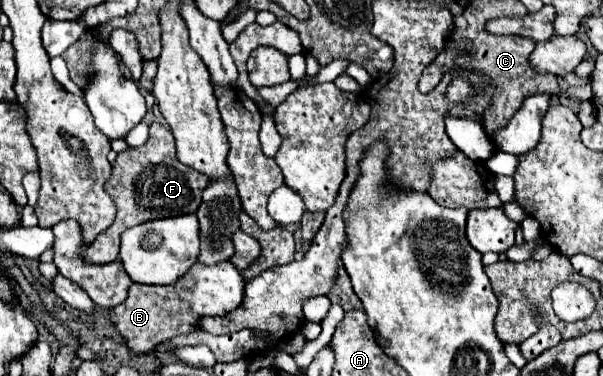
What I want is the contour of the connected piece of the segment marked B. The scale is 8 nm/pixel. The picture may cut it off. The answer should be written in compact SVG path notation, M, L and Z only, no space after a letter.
M218 262L212 266L194 264L194 268L190 268L190 272L186 272L186 276L182 276L176 284L170 284L170 286L132 284L128 288L128 298L122 304L118 304L116 308L110 308L108 316L110 316L110 322L114 324L114 328L120 332L120 336L126 340L130 354L132 356L144 356L154 346L162 344L168 338L192 332L200 318L204 318L204 316L226 316L228 312L238 308L238 304L242 302L242 296L244 296L244 284L246 282L244 282L242 274L230 262Z

